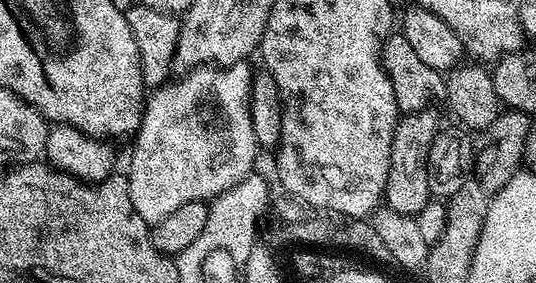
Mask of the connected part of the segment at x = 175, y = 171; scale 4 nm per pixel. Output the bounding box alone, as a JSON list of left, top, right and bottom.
[128,63,260,223]

